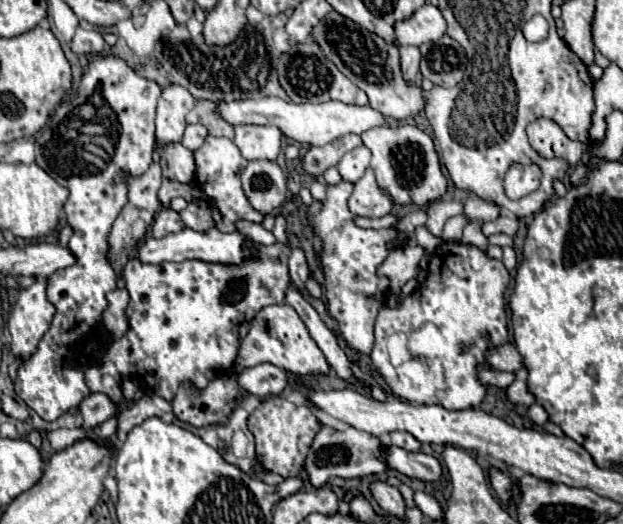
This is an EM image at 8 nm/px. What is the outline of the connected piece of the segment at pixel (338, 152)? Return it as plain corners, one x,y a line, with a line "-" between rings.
348,134
348,136
338,138
338,140
322,146
322,148
308,148
306,154
298,160
298,164
302,166
304,172
318,178
318,176
322,176
322,172
326,168
336,166
340,162
340,158
356,146
362,146
362,138
356,134

